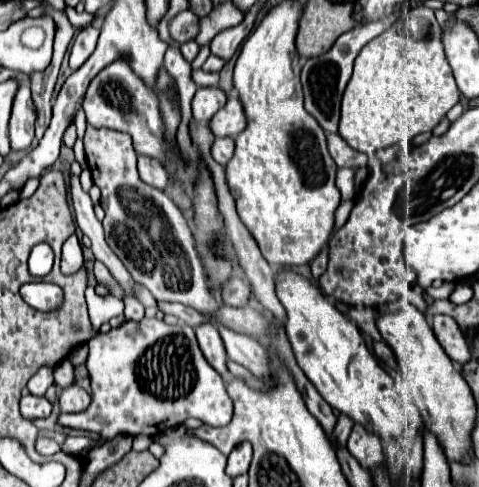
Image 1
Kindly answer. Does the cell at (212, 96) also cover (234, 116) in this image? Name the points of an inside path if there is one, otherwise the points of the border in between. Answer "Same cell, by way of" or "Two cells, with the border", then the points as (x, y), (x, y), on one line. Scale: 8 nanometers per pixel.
Two cells, with the border (208, 124), (212, 120), (213, 114), (216, 114), (227, 103), (228, 96)

